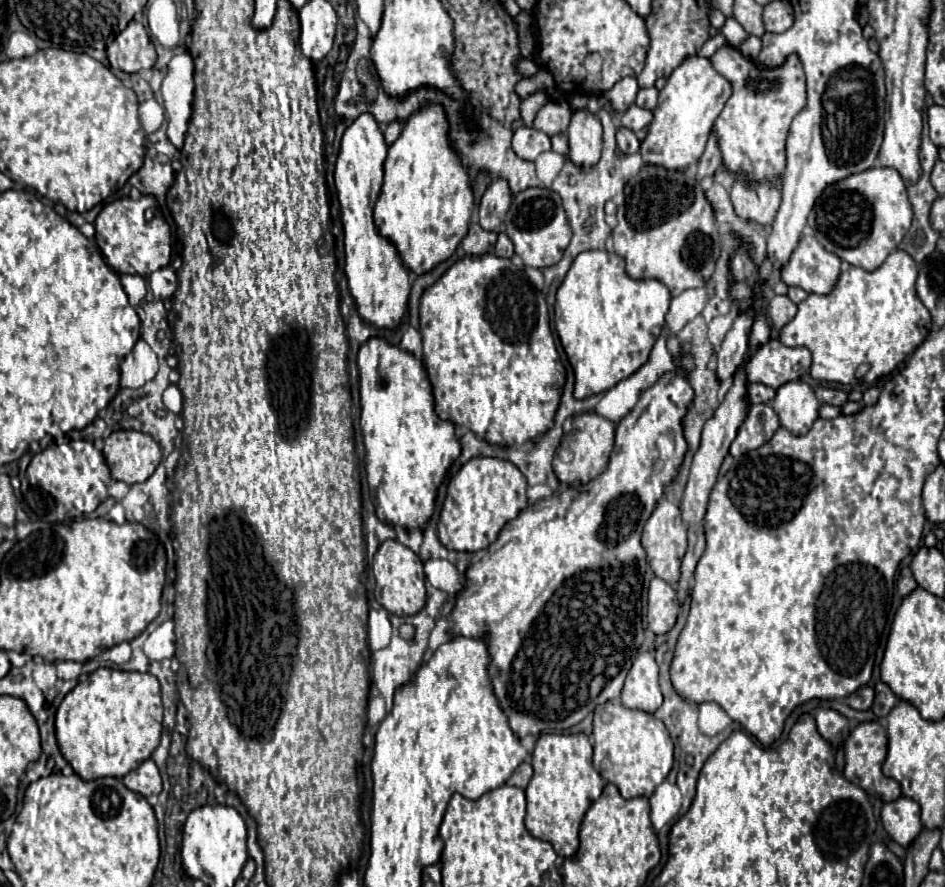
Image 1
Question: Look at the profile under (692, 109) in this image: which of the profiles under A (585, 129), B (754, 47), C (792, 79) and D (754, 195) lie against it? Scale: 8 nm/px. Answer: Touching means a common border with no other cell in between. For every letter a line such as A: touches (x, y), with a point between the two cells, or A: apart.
A: apart
B: apart
C: touches (728, 96)
D: apart

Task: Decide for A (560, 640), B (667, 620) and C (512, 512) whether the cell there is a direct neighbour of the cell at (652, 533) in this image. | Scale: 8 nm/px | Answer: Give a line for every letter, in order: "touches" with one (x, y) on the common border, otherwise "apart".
A: touches (644, 526)
B: touches (665, 581)
C: apart

